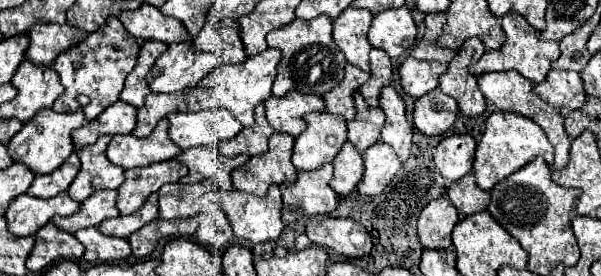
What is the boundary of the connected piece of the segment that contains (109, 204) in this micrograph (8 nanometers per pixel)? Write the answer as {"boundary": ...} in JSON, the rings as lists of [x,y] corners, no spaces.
{"boundary":[[[95,191],[89,199],[81,203],[79,213],[69,217],[55,217],[53,225],[69,233],[75,233],[85,227],[97,227],[101,221],[109,217],[119,217],[115,199],[117,199],[117,191]]]}

